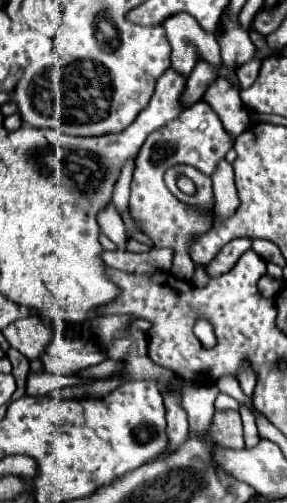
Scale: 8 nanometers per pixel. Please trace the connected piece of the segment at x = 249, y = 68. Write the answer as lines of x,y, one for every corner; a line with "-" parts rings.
250,60
246,64
242,64
240,68
236,68
236,76
242,84
242,88
250,88
254,84
254,80
258,78
258,72
260,72
260,66
262,62
260,60

